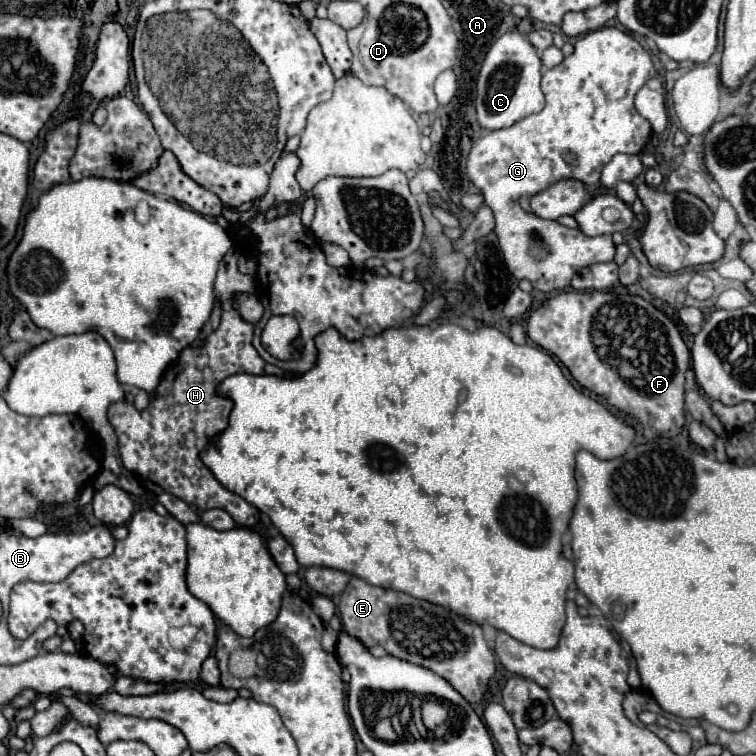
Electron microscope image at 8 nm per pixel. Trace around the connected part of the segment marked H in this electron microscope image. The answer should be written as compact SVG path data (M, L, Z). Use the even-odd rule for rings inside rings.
M239 251L235 253L227 253L219 265L219 271L217 271L217 279L215 279L215 293L219 297L219 301L223 303L223 315L221 315L221 321L223 325L219 327L219 331L213 331L211 335L207 335L203 339L201 345L197 347L187 347L181 357L179 357L179 373L175 375L175 379L163 379L155 391L155 399L149 403L149 407L145 411L135 411L133 409L133 395L127 393L127 401L119 401L119 403L113 403L109 407L109 423L113 425L115 429L115 435L119 439L119 455L121 455L121 463L127 471L135 473L139 479L141 479L141 485L153 493L153 495L159 495L163 491L183 499L185 503L189 505L195 505L199 511L207 511L207 509L223 509L227 511L235 523L239 527L253 527L257 521L259 521L259 511L249 505L245 499L237 497L235 493L231 493L229 489L223 489L223 485L215 479L215 475L209 471L209 467L201 461L201 451L205 451L213 439L227 427L229 423L229 413L233 409L233 401L231 399L223 399L219 393L217 393L217 385L229 377L229 375L235 375L235 373L253 373L253 375L261 375L263 373L263 367L265 367L265 361L259 357L259 353L255 351L255 347L251 345L251 337L253 337L253 325L243 321L239 311L233 309L233 301L235 297L229 293L229 295L219 295L219 283L255 283L255 277L253 275L243 275L237 271L237 257L239 257Z

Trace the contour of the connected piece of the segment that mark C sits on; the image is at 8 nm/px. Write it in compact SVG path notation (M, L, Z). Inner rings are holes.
M521 33L501 35L487 51L477 77L475 111L477 123L487 131L511 127L515 121L539 113L545 107L545 97L539 87L541 59L537 49Z

